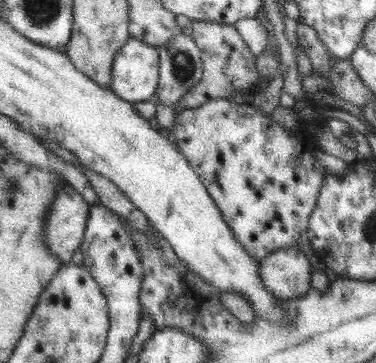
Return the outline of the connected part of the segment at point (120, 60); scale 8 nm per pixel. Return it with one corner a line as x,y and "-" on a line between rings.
136,38
128,40
115,56
110,89
124,101
146,101
156,93
158,80
158,47

